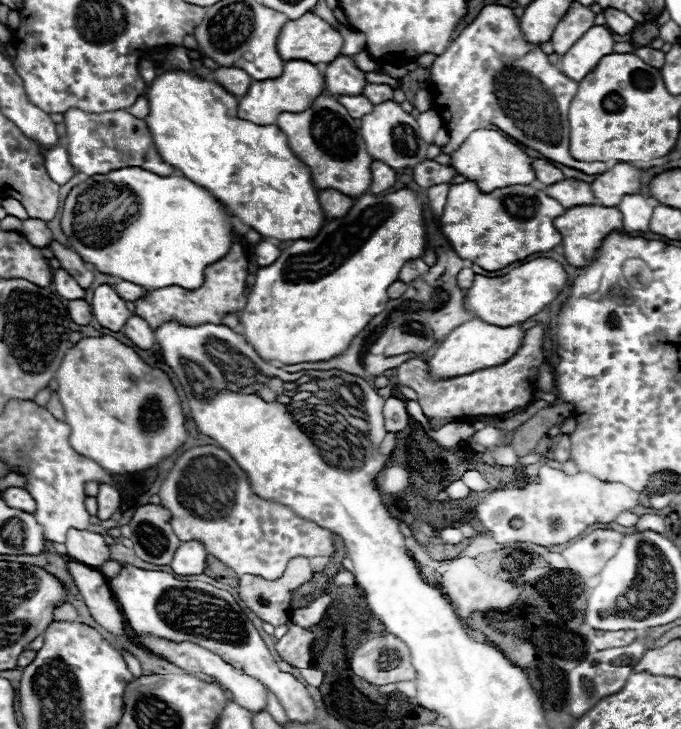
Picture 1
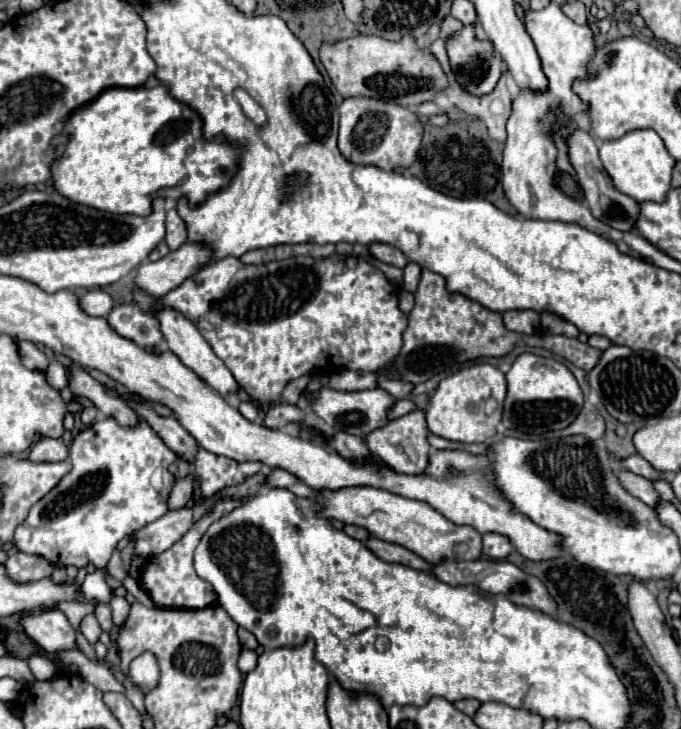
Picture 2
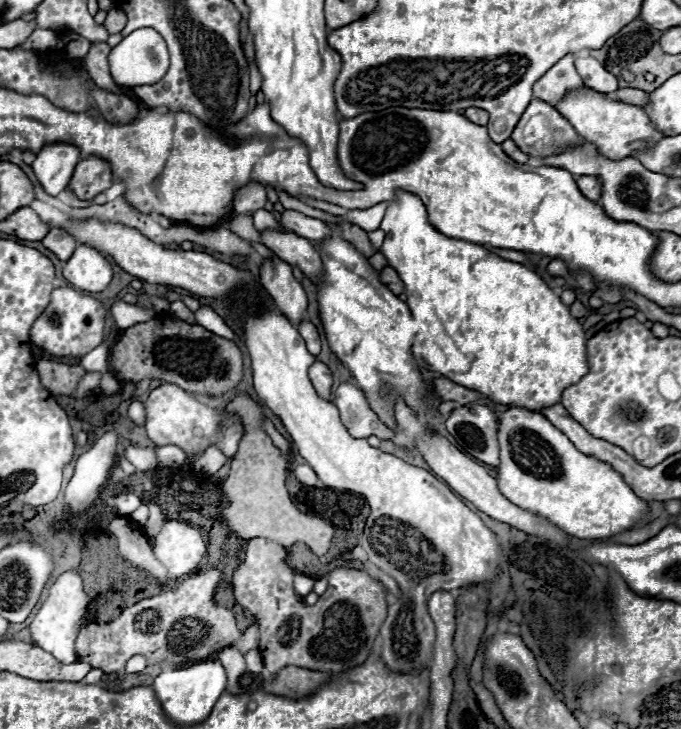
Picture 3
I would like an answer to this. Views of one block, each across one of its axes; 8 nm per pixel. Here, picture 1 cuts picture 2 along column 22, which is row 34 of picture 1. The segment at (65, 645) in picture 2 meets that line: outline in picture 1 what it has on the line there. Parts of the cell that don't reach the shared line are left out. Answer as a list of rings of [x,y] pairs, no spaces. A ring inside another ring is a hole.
[[[614,8],[606,10],[606,12],[604,12],[604,18],[606,18],[606,26],[608,26],[612,32],[620,34],[620,36],[630,34],[630,32],[634,30],[634,26],[636,26],[636,22],[634,22],[626,12],[620,12],[620,10],[614,10]]]

